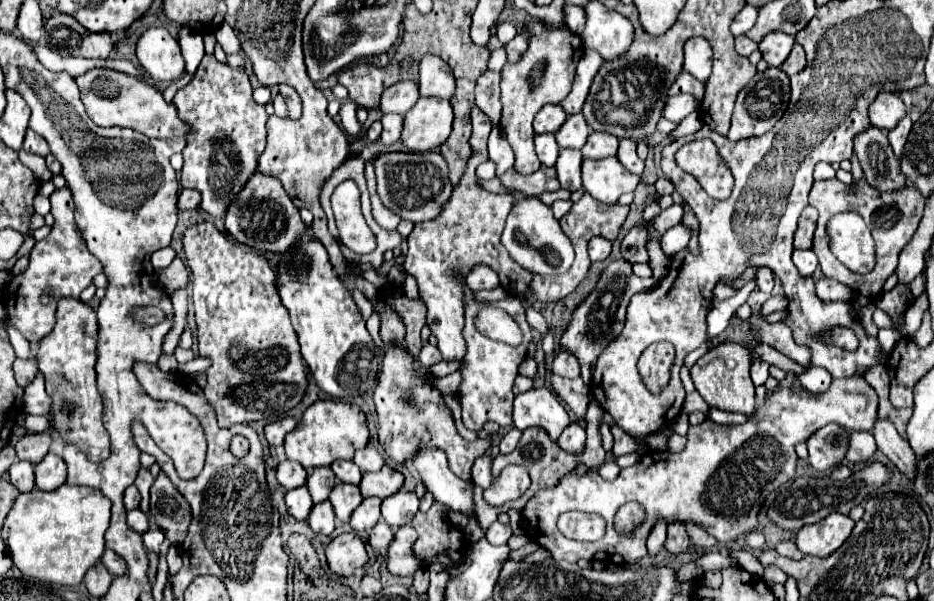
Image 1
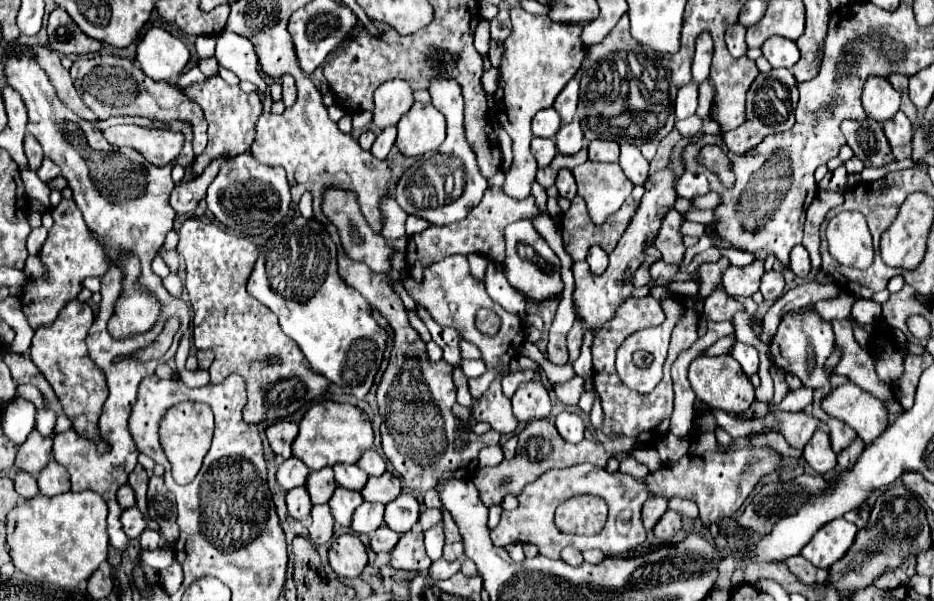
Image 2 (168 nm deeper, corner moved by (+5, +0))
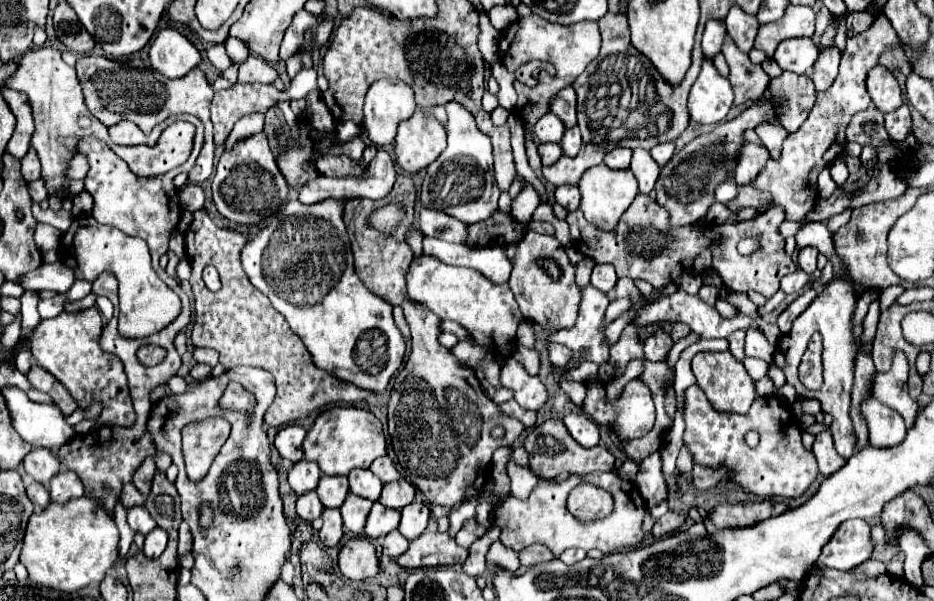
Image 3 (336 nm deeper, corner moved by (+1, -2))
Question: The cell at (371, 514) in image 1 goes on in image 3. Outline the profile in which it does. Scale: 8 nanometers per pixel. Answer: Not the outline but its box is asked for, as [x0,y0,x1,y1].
[365,503,399,539]

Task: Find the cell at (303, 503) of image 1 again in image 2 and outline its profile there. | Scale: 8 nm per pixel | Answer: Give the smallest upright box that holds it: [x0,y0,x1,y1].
[287,487,313,519]

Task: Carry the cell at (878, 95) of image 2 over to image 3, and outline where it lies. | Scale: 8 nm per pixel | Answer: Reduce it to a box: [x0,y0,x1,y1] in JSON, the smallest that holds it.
[867,65,903,113]

